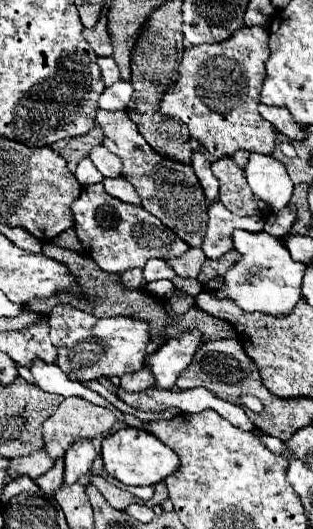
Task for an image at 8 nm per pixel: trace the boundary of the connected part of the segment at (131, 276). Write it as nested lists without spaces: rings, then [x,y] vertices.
[[[127,269],[127,271],[121,271],[119,277],[121,277],[121,283],[123,283],[125,289],[141,289],[141,287],[145,285],[141,269]]]

